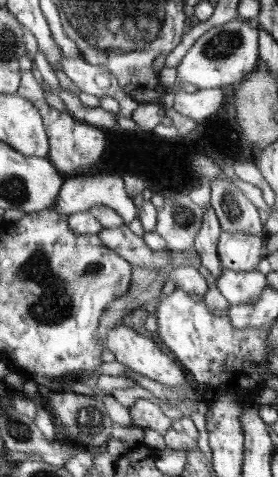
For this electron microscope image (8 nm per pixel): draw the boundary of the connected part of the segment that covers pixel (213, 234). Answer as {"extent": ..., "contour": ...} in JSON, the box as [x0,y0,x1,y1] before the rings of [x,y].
{"extent":[193,206,224,280],"contour":[[[212,206],[204,208],[203,213],[202,225],[196,236],[193,252],[199,256],[201,265],[204,265],[218,280],[218,276],[224,270],[217,251],[221,225]]]}

